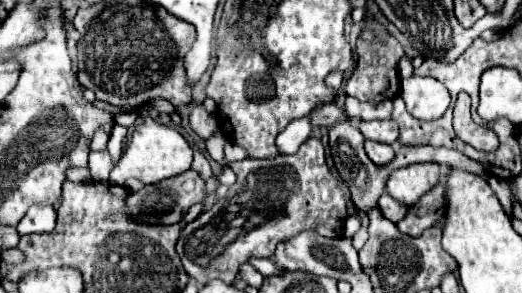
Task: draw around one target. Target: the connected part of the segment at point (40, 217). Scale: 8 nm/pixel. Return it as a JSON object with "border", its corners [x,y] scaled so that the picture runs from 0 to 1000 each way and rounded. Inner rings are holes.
{"border":[[[69,693],[61,700],[42,754],[34,761],[34,795],[38,802],[57,802],[57,795],[92,795],[103,782],[107,761],[107,713],[103,700],[92,693]]]}

